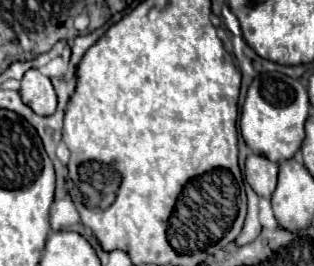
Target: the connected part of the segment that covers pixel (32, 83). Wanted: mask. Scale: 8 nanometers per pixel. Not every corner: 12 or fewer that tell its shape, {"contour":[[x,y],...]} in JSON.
{"contour":[[46,75],[22,77],[22,101],[38,115],[54,115],[56,93]]}

